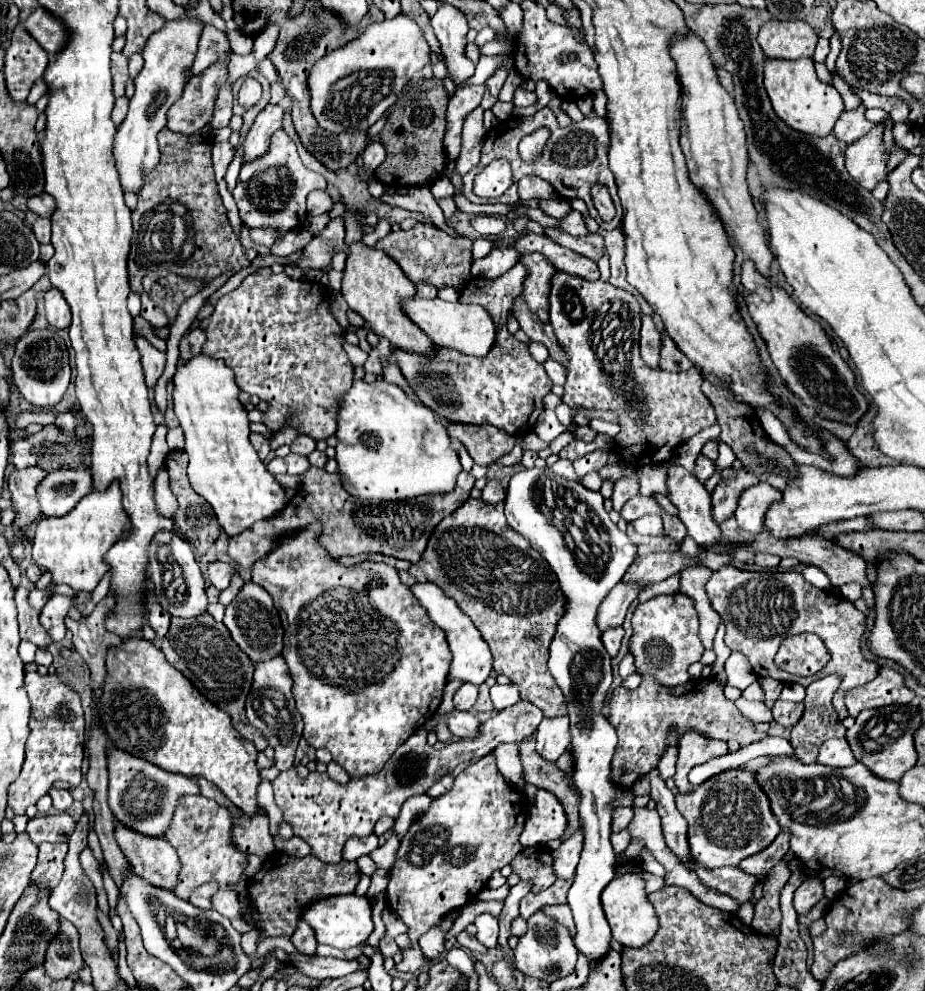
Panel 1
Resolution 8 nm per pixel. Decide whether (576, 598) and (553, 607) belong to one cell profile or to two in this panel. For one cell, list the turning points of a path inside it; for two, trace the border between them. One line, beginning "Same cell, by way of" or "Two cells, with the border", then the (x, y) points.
Two cells, with the border (550, 566), (558, 578), (558, 583), (564, 597), (566, 597), (564, 614), (560, 617), (557, 624), (556, 634), (552, 639), (550, 647)

